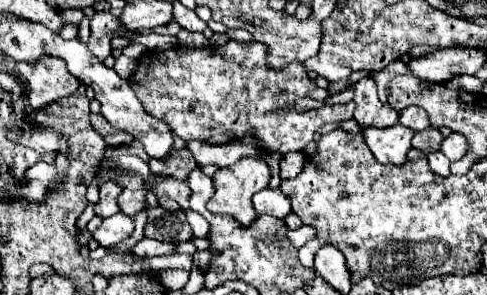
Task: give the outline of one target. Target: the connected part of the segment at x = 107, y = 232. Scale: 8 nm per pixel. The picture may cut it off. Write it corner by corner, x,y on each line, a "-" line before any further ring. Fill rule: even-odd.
118,213
114,217
104,219
102,225
92,235
102,247
112,247
112,245
128,239
132,233
134,233
134,219
126,217
124,213

